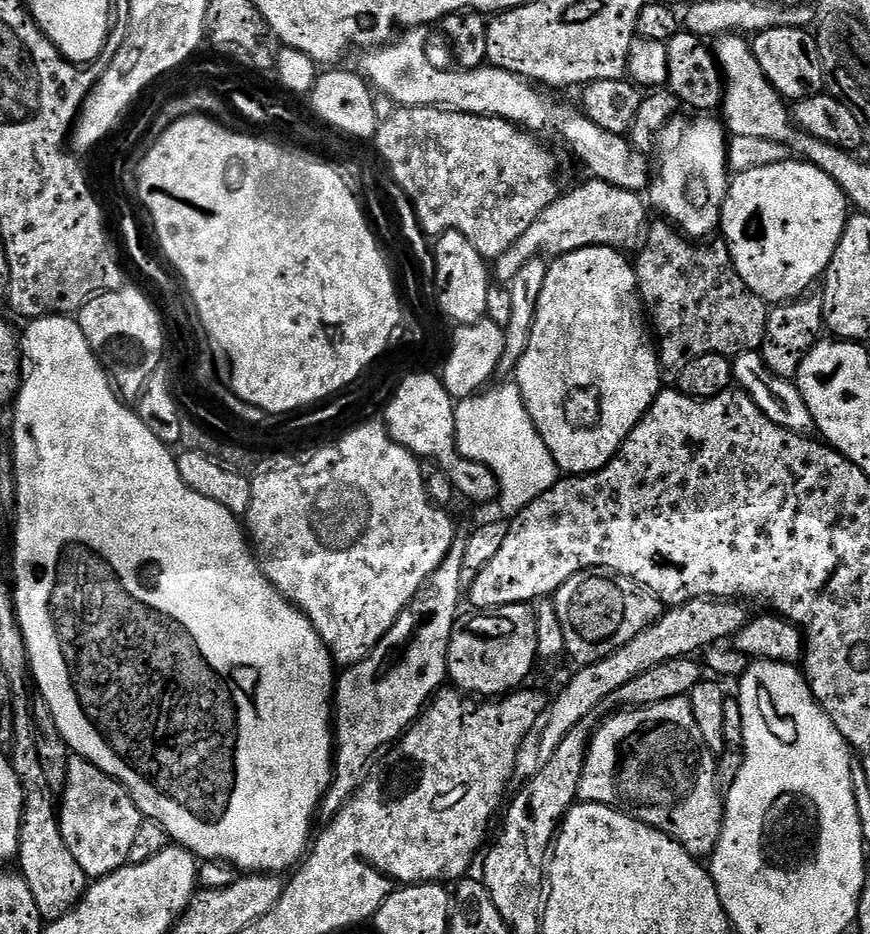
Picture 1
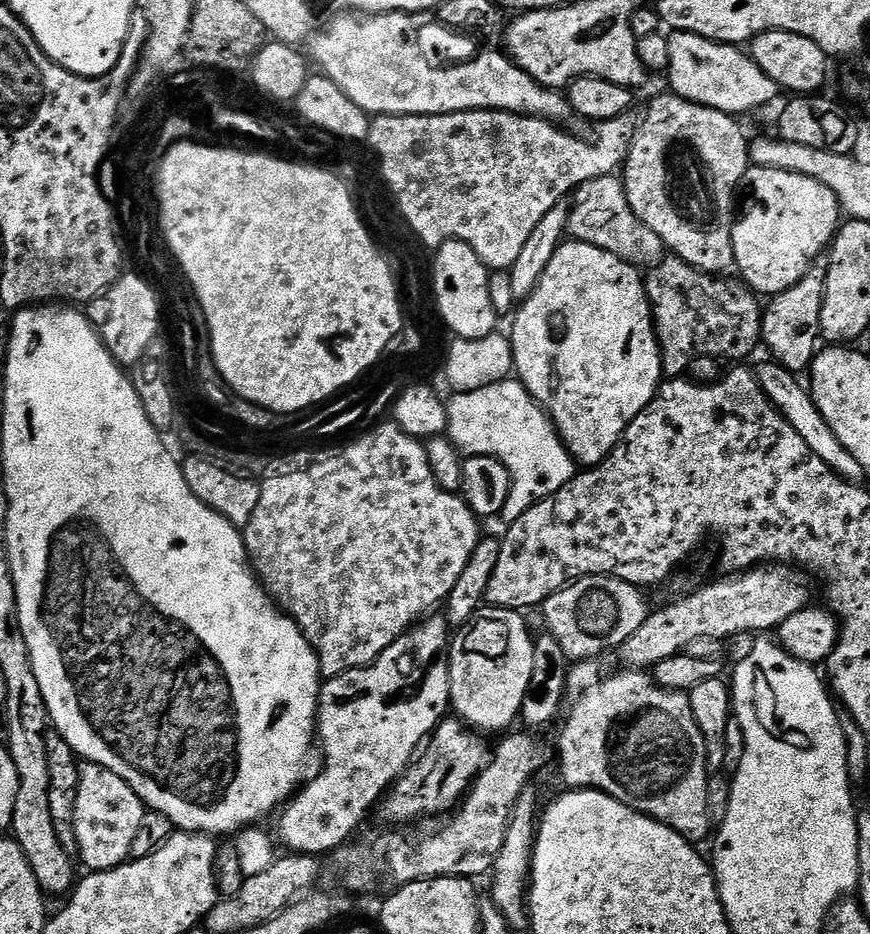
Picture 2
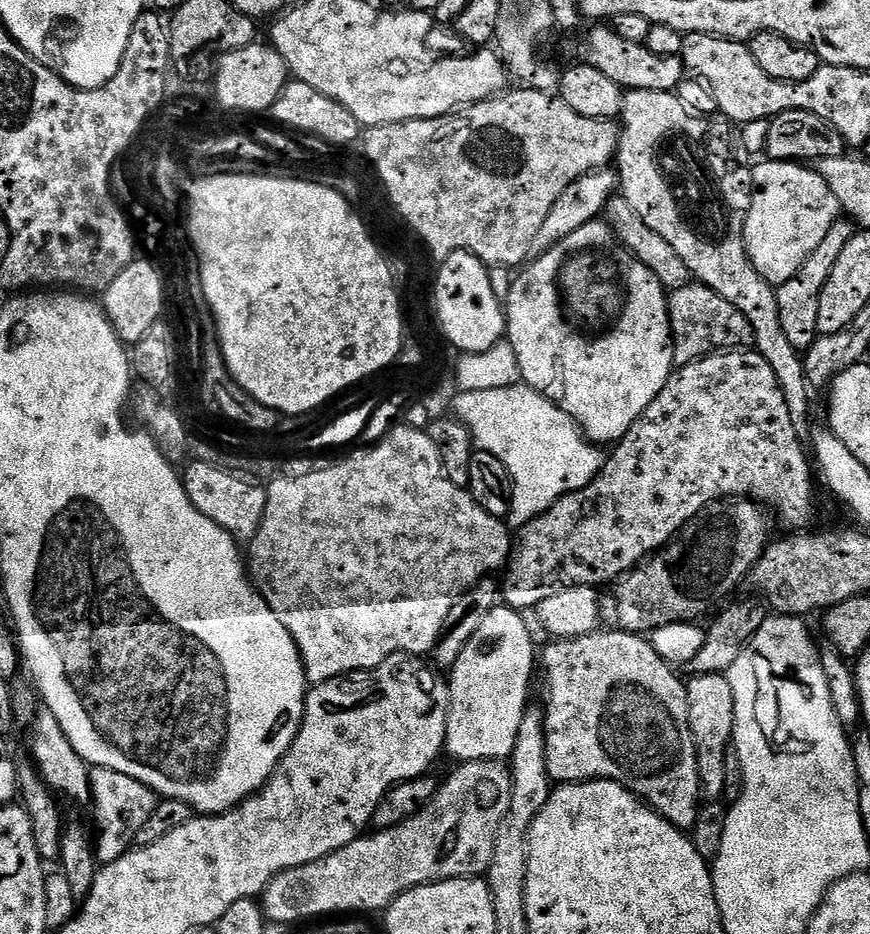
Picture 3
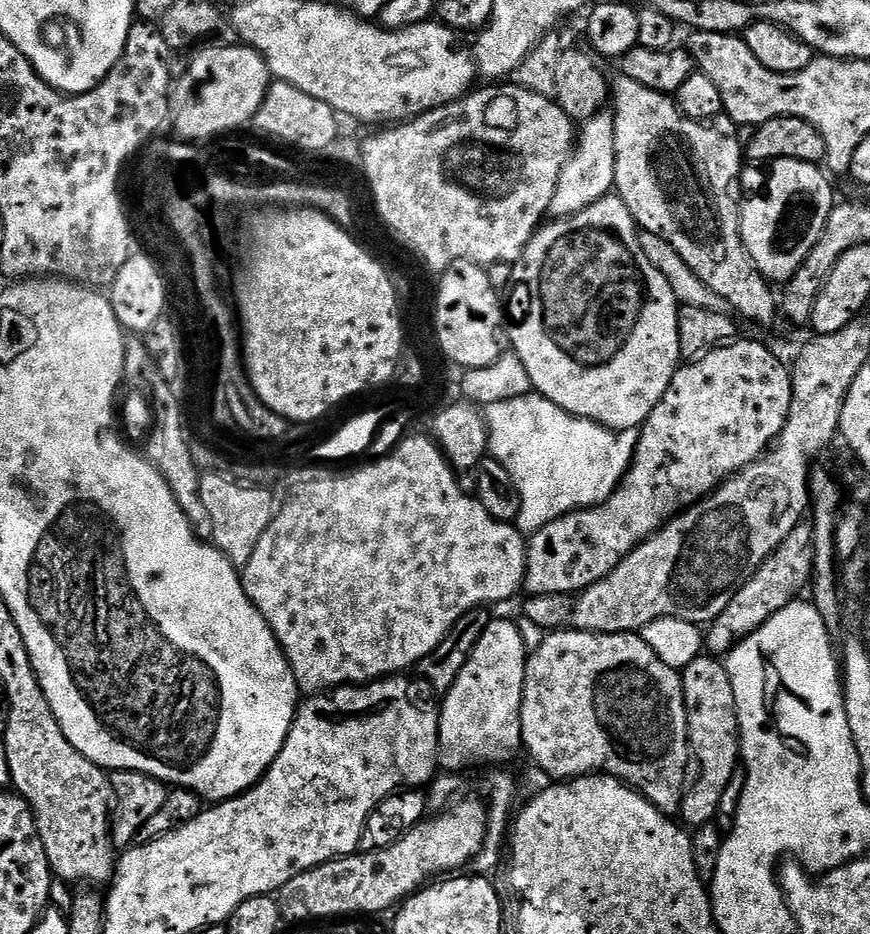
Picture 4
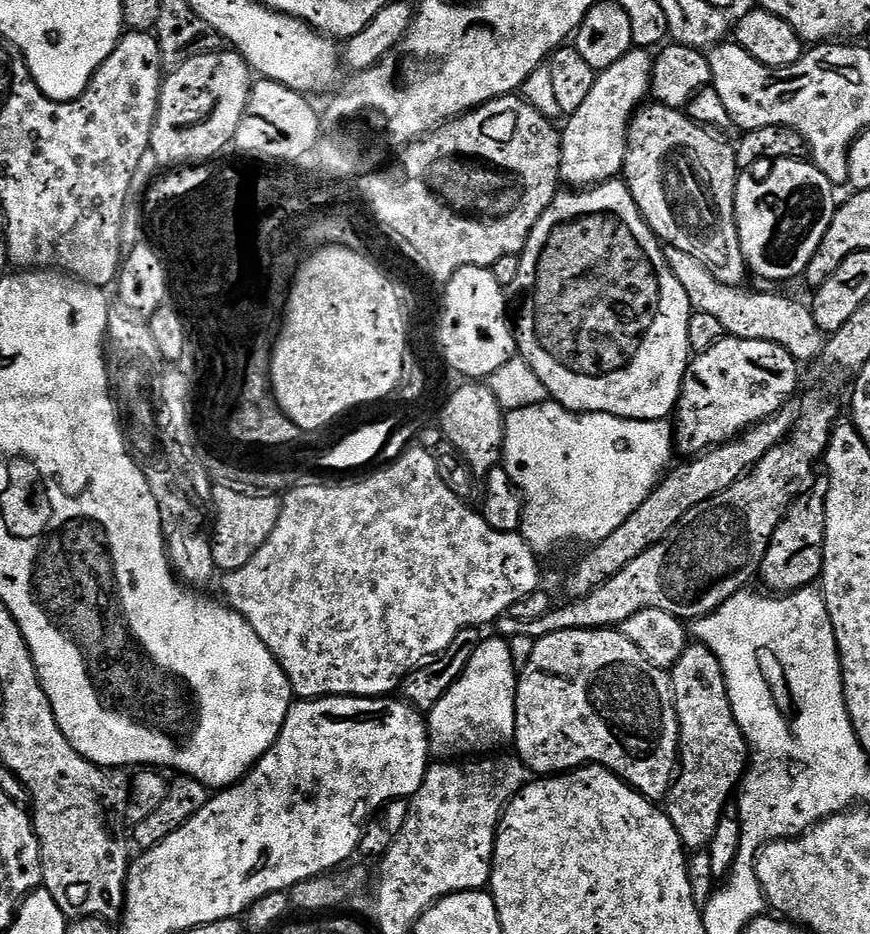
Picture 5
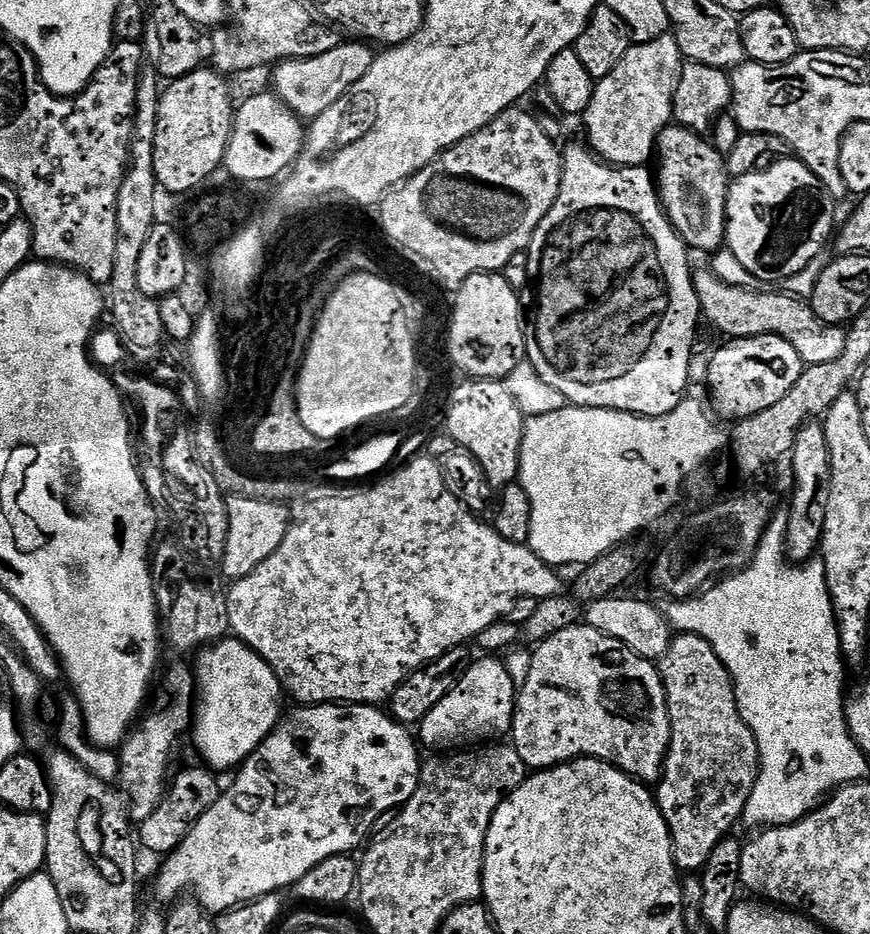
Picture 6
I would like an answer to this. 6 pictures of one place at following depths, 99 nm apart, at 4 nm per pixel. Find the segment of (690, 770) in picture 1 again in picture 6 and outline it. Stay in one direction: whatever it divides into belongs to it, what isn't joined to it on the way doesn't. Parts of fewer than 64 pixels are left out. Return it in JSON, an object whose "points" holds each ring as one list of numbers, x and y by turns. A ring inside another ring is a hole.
{"points":[[577,622,539,641,532,652,530,674,516,694,510,743,532,770,552,768,570,760,604,760,641,782,659,781,670,746,670,714,660,669,643,660,622,642,598,634,588,624]]}

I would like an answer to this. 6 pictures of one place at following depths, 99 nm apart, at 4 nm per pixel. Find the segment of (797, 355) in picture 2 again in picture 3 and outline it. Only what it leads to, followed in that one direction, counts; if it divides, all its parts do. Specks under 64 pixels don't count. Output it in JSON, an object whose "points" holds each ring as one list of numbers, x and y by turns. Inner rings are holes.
{"points":[[838,218,834,226,830,226,830,231,826,233,826,238,822,238,822,243,814,249,814,254,802,262,798,274,790,278,790,282,782,282,776,288,778,298,778,318,782,321,782,330,786,333,786,339,790,346,794,346,796,351,803,354,808,351,810,346,814,346,816,337,820,335,818,330,818,302,822,298,822,290,828,281,830,270,834,262,842,255,846,242,854,234,854,224,851,219]]}

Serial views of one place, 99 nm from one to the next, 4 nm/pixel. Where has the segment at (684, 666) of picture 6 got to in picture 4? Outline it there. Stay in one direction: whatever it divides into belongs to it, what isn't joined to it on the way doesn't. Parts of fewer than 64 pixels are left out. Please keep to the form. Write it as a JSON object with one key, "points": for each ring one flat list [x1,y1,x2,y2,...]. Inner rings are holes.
{"points":[[700,655,694,662,690,662,690,666,682,669,682,679,688,719,688,747,694,761,694,775,684,789,678,816,689,829,695,830,715,821,718,802,722,802,722,790,726,790,726,782,737,775,741,763,740,727,734,702,734,686,730,686,727,667,717,657]]}

